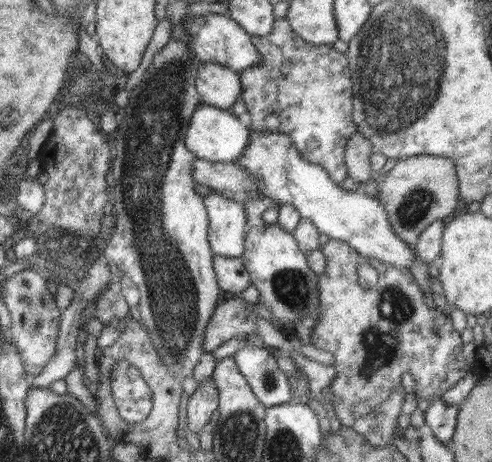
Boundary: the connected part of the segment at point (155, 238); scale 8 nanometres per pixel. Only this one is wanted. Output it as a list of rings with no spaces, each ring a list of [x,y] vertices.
[[[183,34],[179,38],[170,38],[166,47],[156,53],[149,67],[145,70],[142,82],[138,84],[128,98],[128,106],[124,112],[116,112],[118,124],[113,134],[116,140],[116,157],[111,164],[110,181],[114,186],[113,211],[115,213],[115,231],[100,257],[85,264],[86,275],[81,282],[74,284],[74,296],[71,305],[62,310],[59,335],[56,350],[42,371],[35,377],[30,376],[30,386],[34,388],[49,388],[52,382],[66,378],[68,373],[77,366],[76,338],[82,323],[94,305],[94,297],[101,292],[115,277],[108,269],[108,262],[116,264],[120,273],[125,274],[136,286],[140,300],[136,317],[142,327],[148,332],[151,344],[169,370],[170,377],[182,381],[192,375],[194,366],[204,354],[204,331],[215,311],[215,304],[220,296],[220,287],[213,267],[214,253],[208,242],[209,220],[204,206],[203,197],[196,192],[196,181],[191,175],[191,164],[197,156],[190,152],[184,144],[187,128],[196,108],[202,106],[199,93],[196,90],[198,67],[204,63],[190,52],[188,40]]]

